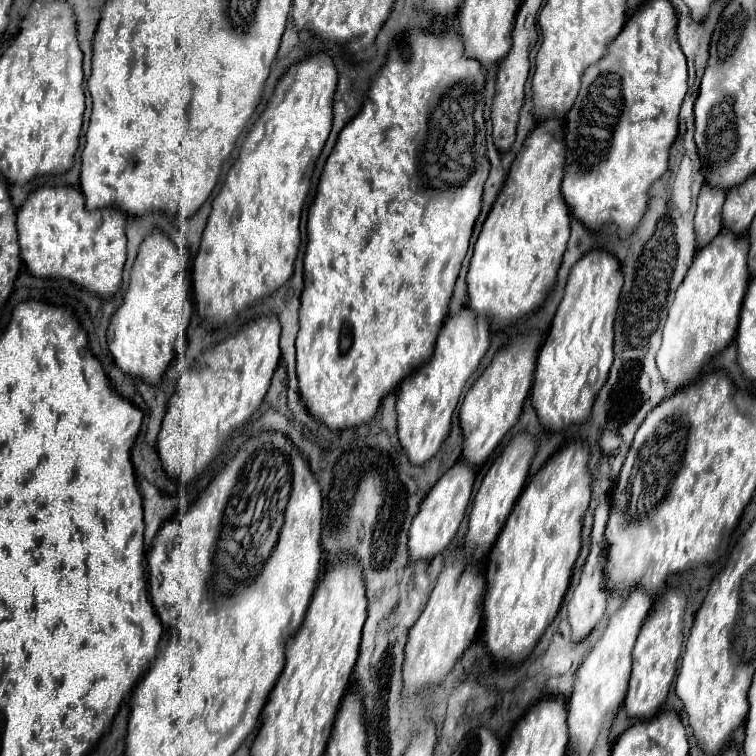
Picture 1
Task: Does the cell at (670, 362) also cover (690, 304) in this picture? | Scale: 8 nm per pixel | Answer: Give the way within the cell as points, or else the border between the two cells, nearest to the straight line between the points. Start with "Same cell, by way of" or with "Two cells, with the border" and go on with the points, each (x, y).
Same cell, by way of (677, 334)

